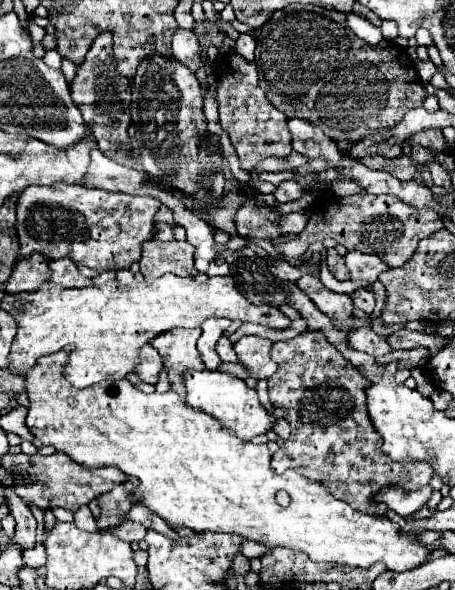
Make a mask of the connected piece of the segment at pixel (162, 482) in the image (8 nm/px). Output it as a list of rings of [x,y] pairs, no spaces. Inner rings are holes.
[[[65,346],[61,348],[59,352],[53,352],[53,354],[47,354],[43,358],[39,358],[35,362],[35,366],[25,374],[25,388],[27,388],[27,394],[29,394],[29,414],[27,414],[27,426],[29,430],[43,442],[43,444],[51,444],[55,446],[59,452],[71,456],[77,464],[81,466],[87,466],[87,468],[99,468],[99,466],[117,466],[121,472],[125,472],[127,476],[133,476],[139,480],[135,492],[141,494],[143,498],[139,500],[139,504],[145,504],[147,508],[151,508],[155,514],[159,514],[167,524],[173,524],[173,526],[187,526],[191,528],[193,532],[225,532],[225,534],[239,534],[247,540],[255,540],[255,542],[261,542],[269,548],[275,548],[275,546],[285,546],[285,548],[293,548],[293,550],[301,550],[305,552],[313,562],[335,562],[335,564],[347,564],[347,566],[359,566],[359,568],[369,568],[371,564],[375,564],[377,560],[383,560],[387,564],[387,570],[393,570],[393,572],[405,572],[405,570],[413,570],[421,564],[425,564],[429,560],[429,554],[433,552],[431,546],[423,546],[419,544],[419,536],[415,534],[401,534],[399,530],[399,524],[391,522],[387,516],[371,516],[371,514],[363,514],[359,510],[353,510],[347,502],[341,502],[333,496],[329,496],[329,492],[325,490],[325,486],[317,484],[317,482],[309,482],[305,480],[301,474],[297,474],[295,470],[287,470],[283,474],[275,474],[273,468],[271,468],[271,456],[269,456],[269,450],[267,450],[267,444],[253,444],[253,442],[245,442],[241,438],[237,438],[231,430],[219,426],[213,418],[209,418],[207,414],[203,412],[197,412],[193,410],[191,406],[183,404],[179,400],[179,394],[173,392],[173,390],[167,390],[163,394],[159,392],[153,392],[153,394],[145,394],[141,392],[139,388],[135,388],[129,380],[105,380],[105,382],[97,382],[97,386],[89,386],[89,388],[75,388],[69,384],[69,380],[65,378],[63,374],[63,368],[67,364],[67,358],[69,358],[69,352],[73,350],[73,346]],[[129,394],[145,394],[149,396],[147,398],[147,418],[135,418],[133,414],[129,414],[131,410],[131,396]],[[277,492],[287,492],[289,494],[289,504],[287,506],[281,506],[277,504],[275,496]]]

